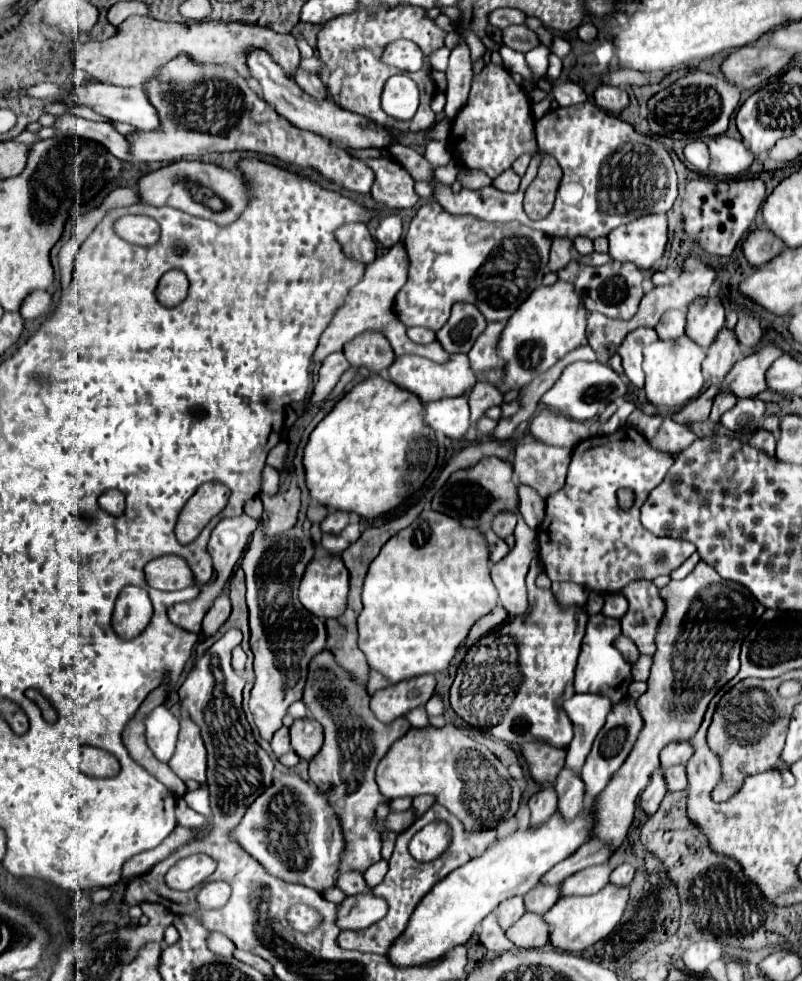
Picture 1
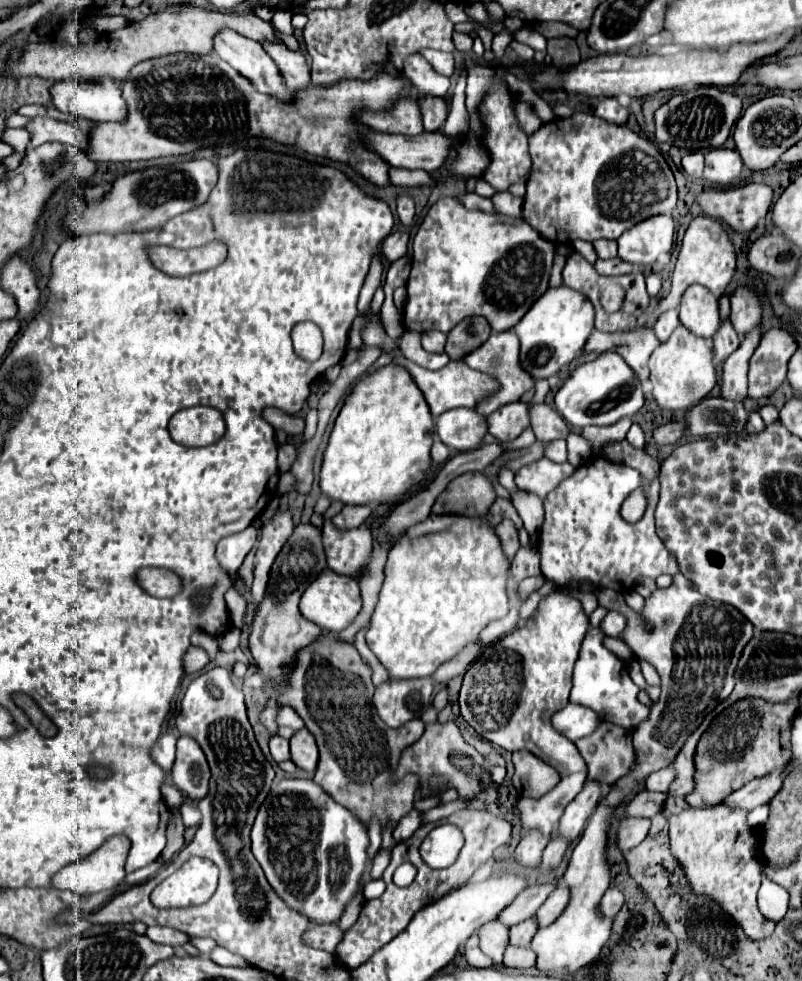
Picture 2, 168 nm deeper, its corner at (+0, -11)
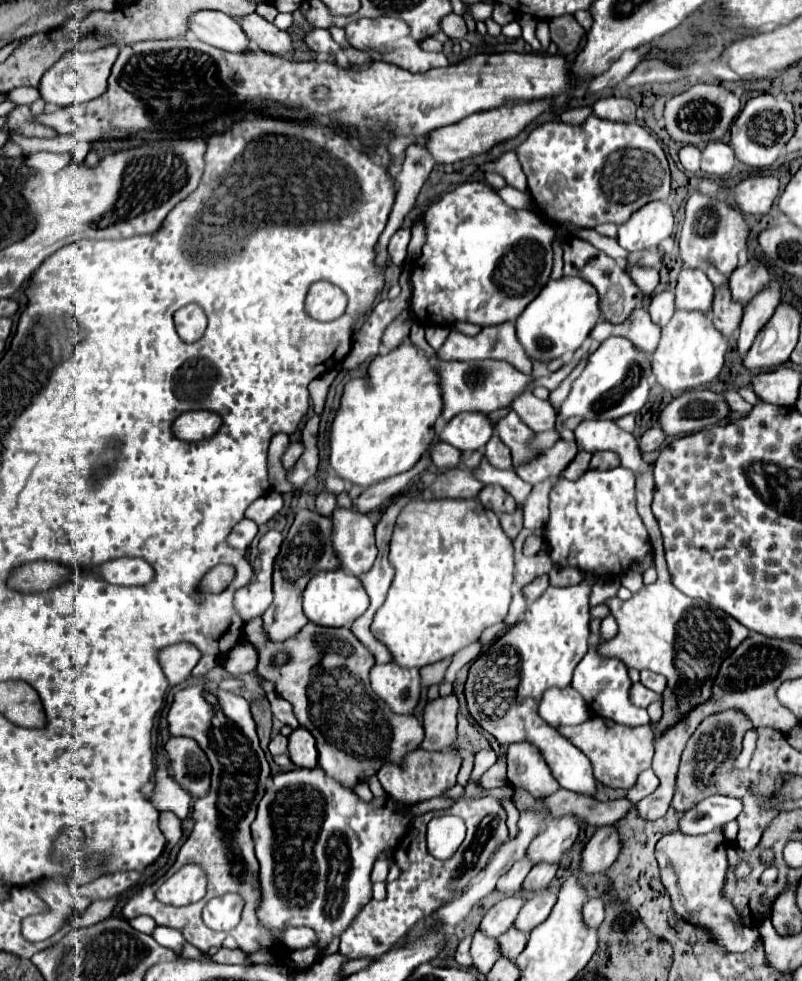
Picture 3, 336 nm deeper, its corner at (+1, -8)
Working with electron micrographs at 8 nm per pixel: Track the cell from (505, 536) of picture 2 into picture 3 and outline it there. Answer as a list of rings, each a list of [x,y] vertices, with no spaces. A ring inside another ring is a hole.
[[[517,506],[515,512],[501,516],[501,526],[509,538],[515,538],[523,528],[523,508]]]

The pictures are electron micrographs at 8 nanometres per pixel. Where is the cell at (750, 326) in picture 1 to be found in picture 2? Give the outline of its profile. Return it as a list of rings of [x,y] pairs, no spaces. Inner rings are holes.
[[[736,289],[734,295],[730,297],[730,303],[732,303],[730,321],[740,337],[748,335],[750,331],[754,331],[760,325],[762,309],[758,301],[758,293],[750,289]]]

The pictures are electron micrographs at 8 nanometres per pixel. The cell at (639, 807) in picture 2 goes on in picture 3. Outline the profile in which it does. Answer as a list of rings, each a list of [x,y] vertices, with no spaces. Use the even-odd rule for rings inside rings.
[[[557,790],[551,796],[541,800],[553,818],[557,816],[577,816],[577,820],[589,824],[589,826],[607,826],[615,824],[625,812],[631,808],[631,802],[627,800],[613,800],[613,802],[599,802],[595,798],[587,798],[581,794],[573,794],[567,790]]]

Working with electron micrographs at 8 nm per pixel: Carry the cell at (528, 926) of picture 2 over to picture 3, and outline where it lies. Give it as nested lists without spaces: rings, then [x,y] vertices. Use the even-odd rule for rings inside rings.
[[[509,928],[503,936],[499,936],[497,942],[499,942],[501,956],[505,956],[509,960],[515,960],[523,952],[523,948],[527,944],[527,936],[523,932],[515,930],[515,928]]]

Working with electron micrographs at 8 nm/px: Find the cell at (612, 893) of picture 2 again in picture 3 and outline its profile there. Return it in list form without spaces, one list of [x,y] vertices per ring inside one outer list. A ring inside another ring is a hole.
[[[591,898],[587,904],[583,904],[583,922],[597,928],[605,918],[605,906],[601,898]]]

